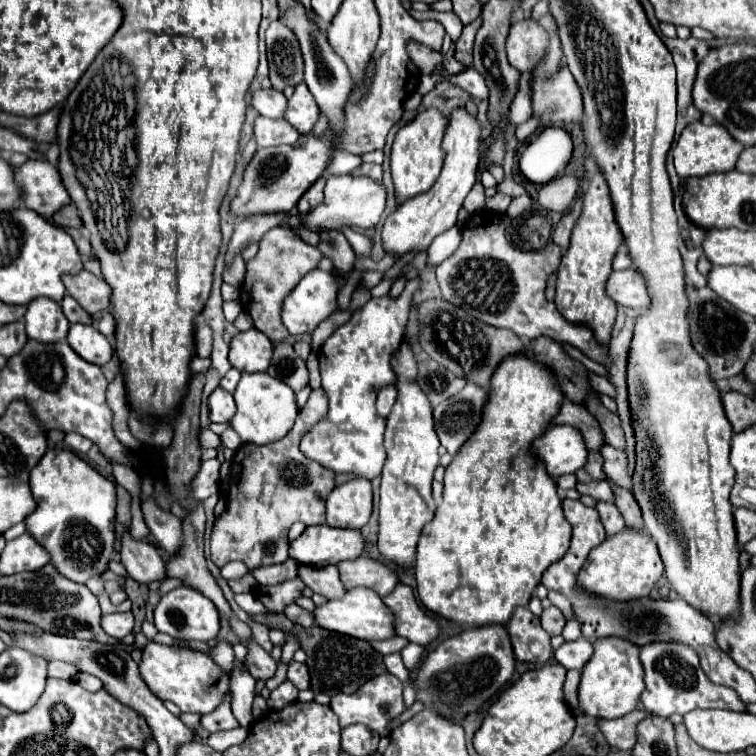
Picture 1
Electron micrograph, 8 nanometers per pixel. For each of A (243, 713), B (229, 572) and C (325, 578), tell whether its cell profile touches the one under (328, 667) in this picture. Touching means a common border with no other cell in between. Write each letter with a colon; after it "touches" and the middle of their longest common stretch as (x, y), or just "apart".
A: apart
B: apart
C: apart

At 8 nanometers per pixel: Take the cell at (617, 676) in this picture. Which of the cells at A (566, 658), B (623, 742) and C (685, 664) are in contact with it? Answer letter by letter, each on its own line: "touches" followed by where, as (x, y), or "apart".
A: touches (591, 656)
B: touches (617, 717)
C: touches (643, 673)

